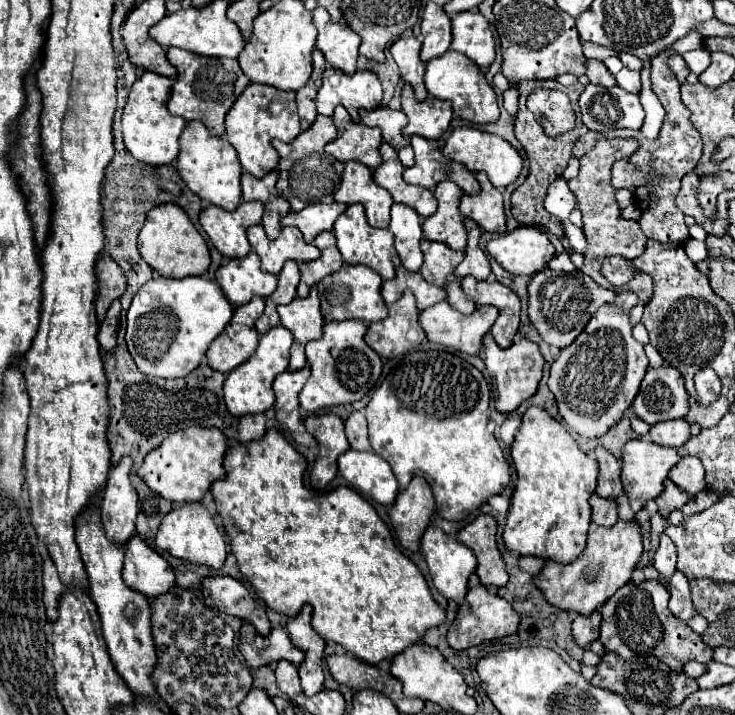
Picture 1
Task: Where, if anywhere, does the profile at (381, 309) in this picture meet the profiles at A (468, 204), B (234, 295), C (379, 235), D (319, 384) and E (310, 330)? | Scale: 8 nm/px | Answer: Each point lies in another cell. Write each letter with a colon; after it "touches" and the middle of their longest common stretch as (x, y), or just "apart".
A: apart
B: apart
C: touches (367, 267)
D: touches (348, 319)
E: touches (320, 303)

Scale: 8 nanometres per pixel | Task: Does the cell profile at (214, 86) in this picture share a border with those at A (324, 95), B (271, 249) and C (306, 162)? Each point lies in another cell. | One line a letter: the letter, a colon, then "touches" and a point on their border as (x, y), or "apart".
A: apart
B: apart
C: apart

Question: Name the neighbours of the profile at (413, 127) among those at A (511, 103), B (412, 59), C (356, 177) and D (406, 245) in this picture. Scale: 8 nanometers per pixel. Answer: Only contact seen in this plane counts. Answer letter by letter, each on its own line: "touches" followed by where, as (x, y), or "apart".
A: apart
B: touches (414, 93)
C: apart
D: apart

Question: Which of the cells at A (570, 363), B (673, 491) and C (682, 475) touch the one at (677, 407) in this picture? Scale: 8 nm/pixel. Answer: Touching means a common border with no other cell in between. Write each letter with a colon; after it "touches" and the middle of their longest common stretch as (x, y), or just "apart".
A: touches (643, 378)
B: apart
C: apart

